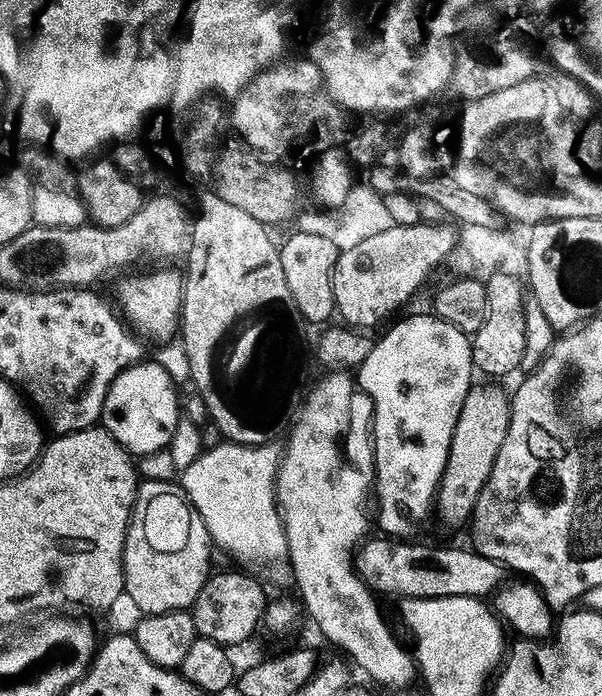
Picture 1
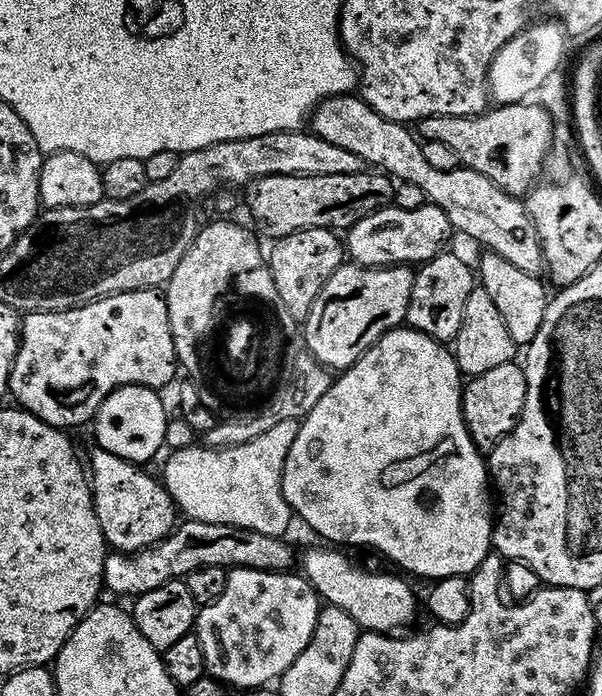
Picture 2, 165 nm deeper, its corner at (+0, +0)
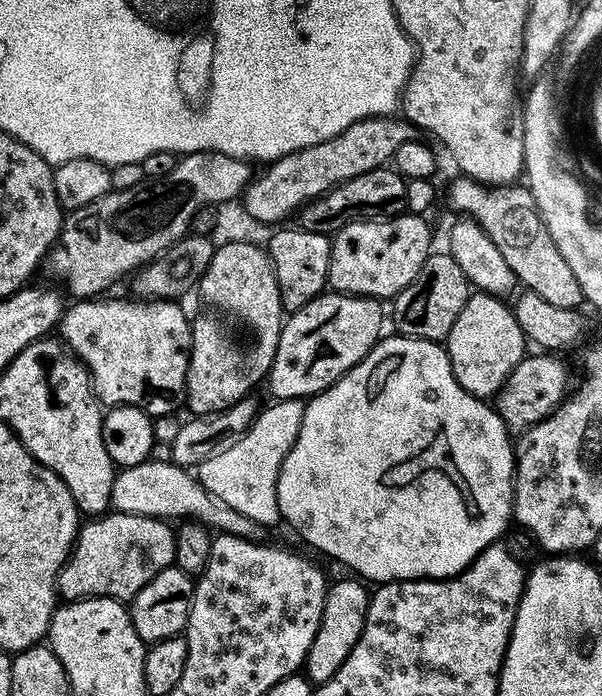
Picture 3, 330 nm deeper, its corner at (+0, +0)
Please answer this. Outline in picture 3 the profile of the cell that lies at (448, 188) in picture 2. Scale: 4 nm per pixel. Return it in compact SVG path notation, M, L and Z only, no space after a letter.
M461 175L448 188L448 204L461 217L468 217L494 242L513 271L515 279L529 292L546 298L554 306L579 309L584 294L569 263L562 258L551 240L534 198L524 186L489 186Z

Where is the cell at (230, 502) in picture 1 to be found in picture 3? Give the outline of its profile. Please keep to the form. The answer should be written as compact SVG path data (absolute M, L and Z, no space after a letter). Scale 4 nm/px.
M277 400L269 405L268 412L261 411L230 450L214 454L214 458L202 462L198 469L198 479L206 491L234 506L238 514L246 514L246 518L265 526L279 525L282 520L276 493L278 474L298 438L305 401Z

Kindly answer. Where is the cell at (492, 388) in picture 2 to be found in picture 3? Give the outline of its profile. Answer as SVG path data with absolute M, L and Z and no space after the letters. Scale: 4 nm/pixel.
M525 355L524 359L518 362L518 366L514 366L510 378L506 378L506 382L494 397L496 413L512 434L519 434L528 428L533 428L538 422L542 422L570 392L568 368L556 357L559 355L536 355L540 356Z

